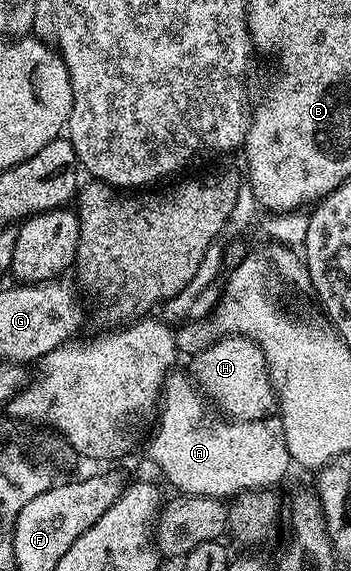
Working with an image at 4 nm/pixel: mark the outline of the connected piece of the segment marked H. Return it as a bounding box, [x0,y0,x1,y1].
[191,336,276,421]

